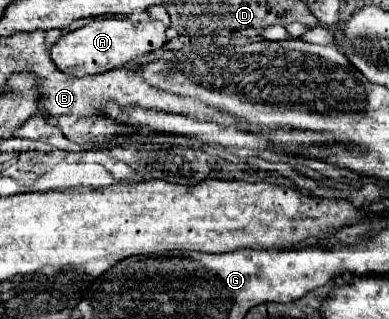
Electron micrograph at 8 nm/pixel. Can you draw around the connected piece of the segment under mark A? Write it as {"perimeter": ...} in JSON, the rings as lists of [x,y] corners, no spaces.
{"perimeter":[[[128,18],[92,20],[88,26],[60,36],[58,42],[50,48],[50,58],[60,72],[72,76],[102,74],[106,70],[114,70],[128,62],[134,62],[138,56],[162,48],[166,42],[164,30],[166,28],[162,22],[132,22]]]}

